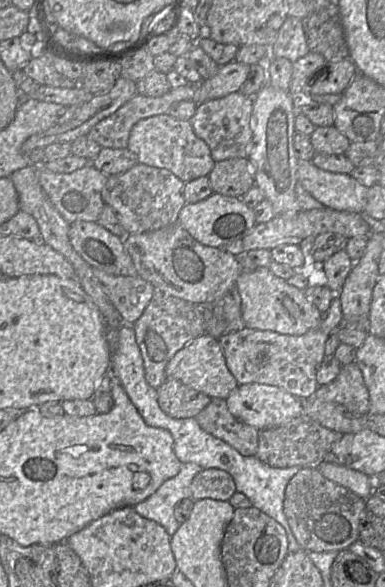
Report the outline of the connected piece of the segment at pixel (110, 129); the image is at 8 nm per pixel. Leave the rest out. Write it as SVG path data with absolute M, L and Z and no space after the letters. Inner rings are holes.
M197 85L172 88L160 97L136 94L116 112L97 123L88 136L102 148L127 148L133 126L142 119L168 113L175 103L192 101Z

